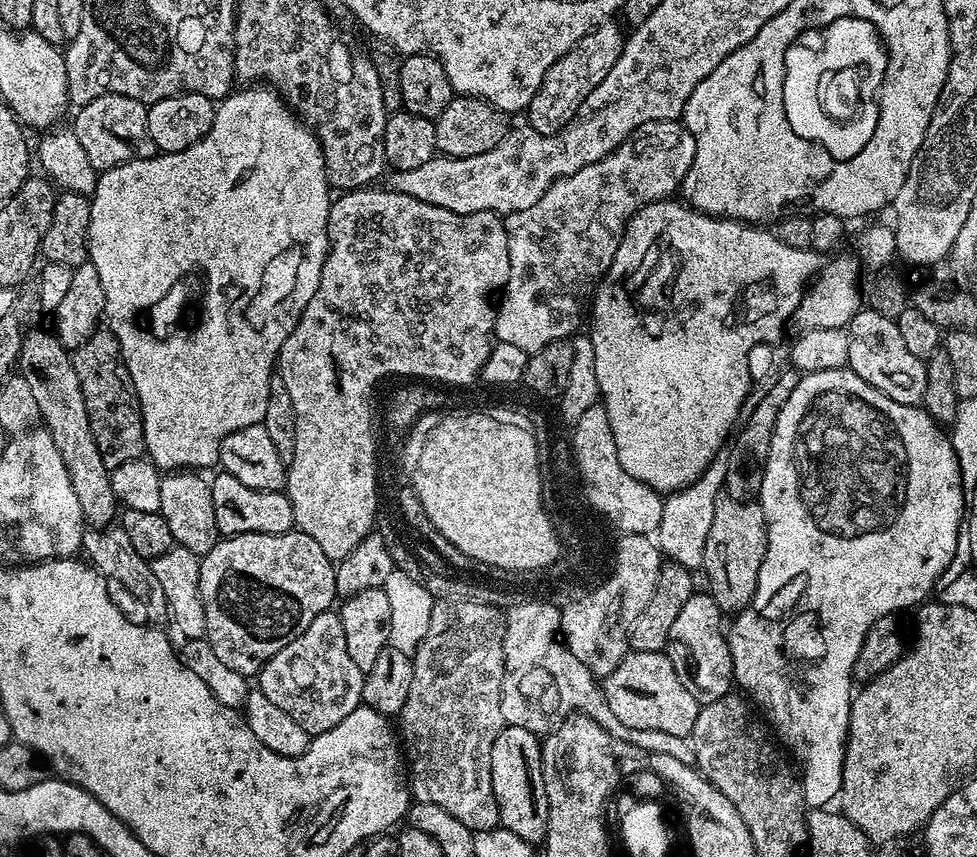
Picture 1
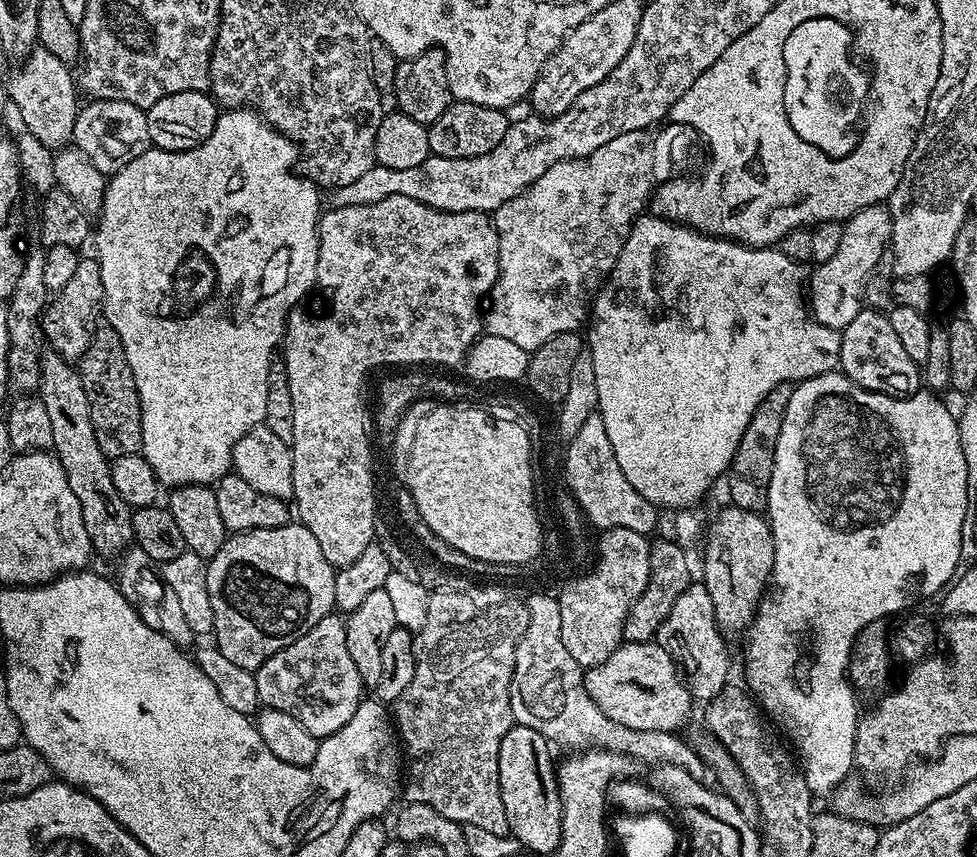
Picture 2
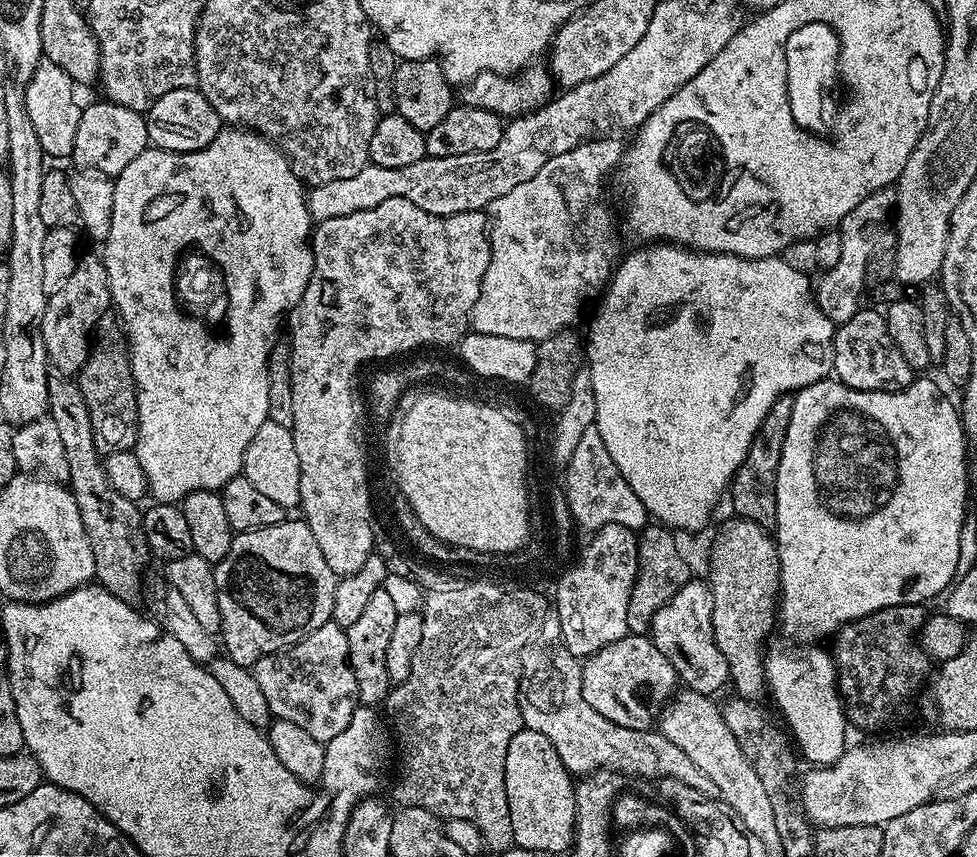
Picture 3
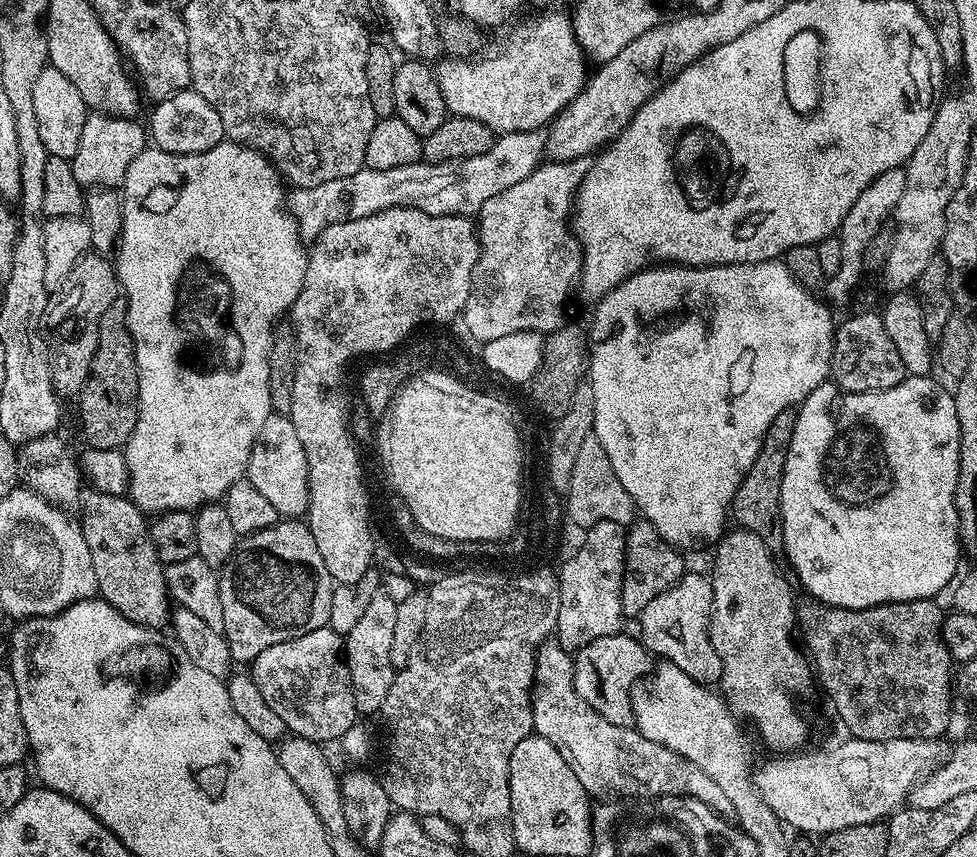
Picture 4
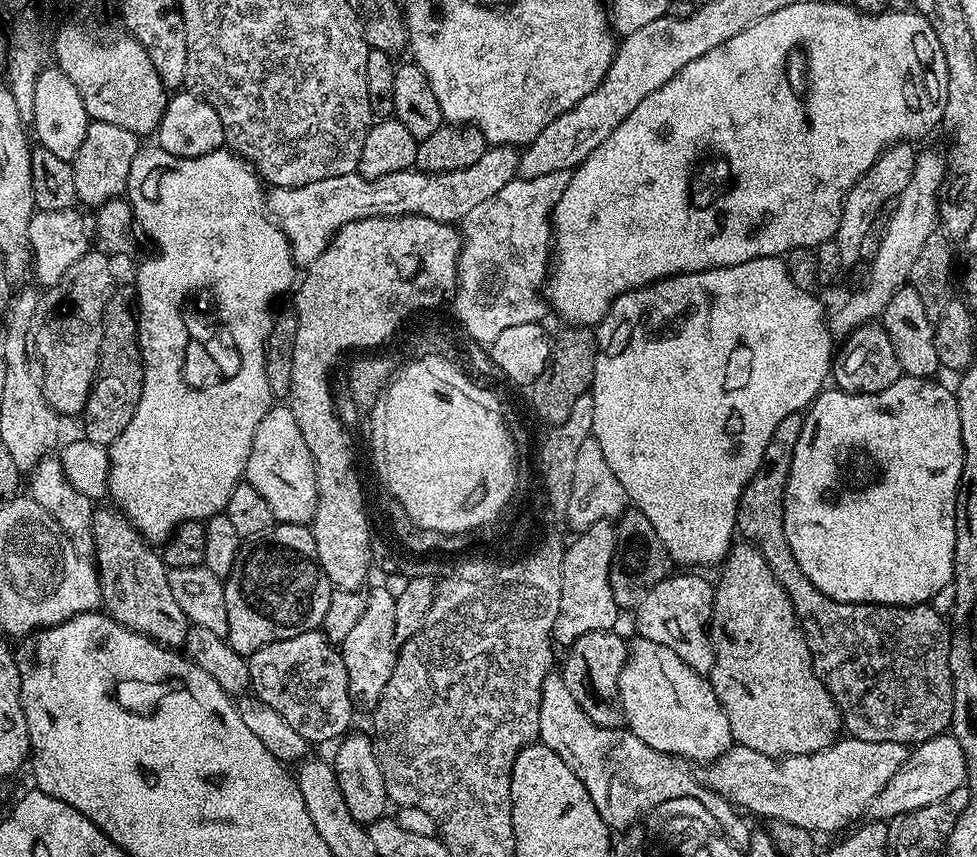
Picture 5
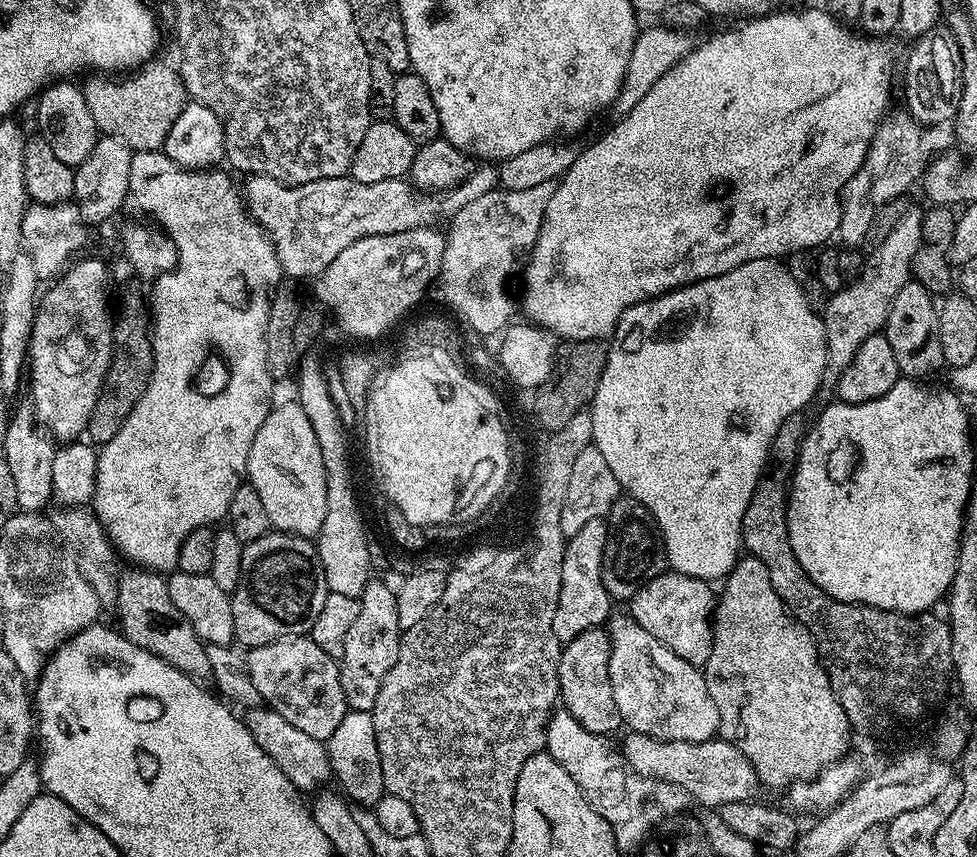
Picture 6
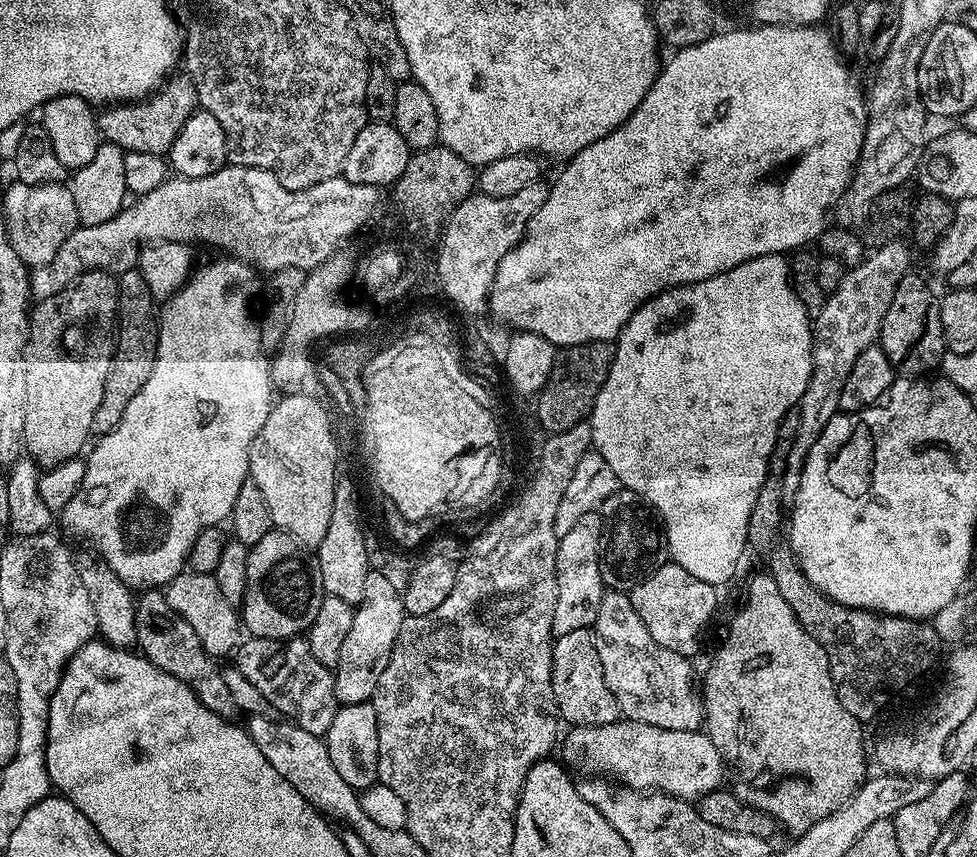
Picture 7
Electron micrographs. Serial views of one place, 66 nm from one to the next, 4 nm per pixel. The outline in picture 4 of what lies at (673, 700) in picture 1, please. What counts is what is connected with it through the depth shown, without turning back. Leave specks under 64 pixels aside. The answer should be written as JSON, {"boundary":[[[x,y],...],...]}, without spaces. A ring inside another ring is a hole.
{"boundary":[[[617,634],[606,638],[594,638],[586,646],[582,646],[572,656],[572,677],[574,690],[589,704],[606,722],[614,726],[633,727],[632,697],[636,682],[649,673],[654,660],[647,648],[635,635]]]}

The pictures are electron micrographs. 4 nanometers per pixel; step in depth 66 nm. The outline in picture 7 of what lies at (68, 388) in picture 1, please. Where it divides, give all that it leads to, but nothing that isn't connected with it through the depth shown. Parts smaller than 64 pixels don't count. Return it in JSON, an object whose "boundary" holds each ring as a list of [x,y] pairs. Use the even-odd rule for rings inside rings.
{"boundary":[[[144,590],[139,593],[136,600],[136,642],[135,647],[148,661],[181,680],[206,706],[206,710],[214,710],[214,714],[225,718],[237,715],[238,709],[234,697],[230,695],[230,689],[226,686],[224,668],[219,664],[217,657],[209,654],[194,634],[190,622],[182,618],[174,610],[170,610],[170,602],[164,600],[164,593],[160,590]]]}

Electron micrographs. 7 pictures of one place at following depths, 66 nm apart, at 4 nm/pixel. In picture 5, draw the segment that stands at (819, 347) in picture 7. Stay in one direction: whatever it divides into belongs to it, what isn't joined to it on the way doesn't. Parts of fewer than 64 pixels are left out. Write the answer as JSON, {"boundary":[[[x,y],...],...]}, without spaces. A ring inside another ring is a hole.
{"boundary":[[[921,151],[917,155],[914,175],[906,185],[906,190],[902,190],[902,194],[896,197],[891,209],[892,217],[889,218],[888,225],[882,228],[877,257],[867,269],[868,281],[832,317],[827,317],[828,330],[833,337],[847,338],[858,326],[879,321],[886,310],[886,302],[894,298],[897,288],[903,288],[908,284],[910,268],[917,261],[918,254],[922,254],[926,238],[930,238],[930,234],[937,231],[940,202],[946,188],[948,171],[948,161],[943,151]]]}

